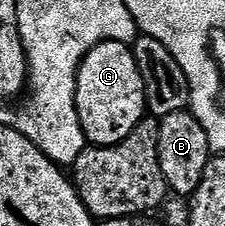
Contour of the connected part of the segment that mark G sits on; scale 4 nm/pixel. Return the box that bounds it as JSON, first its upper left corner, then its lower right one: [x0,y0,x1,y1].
[77,41,146,147]

